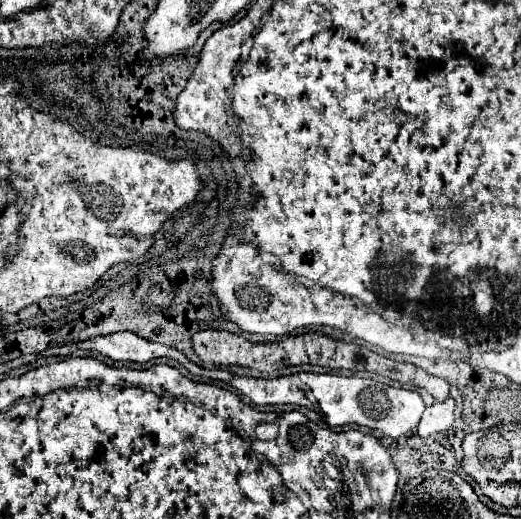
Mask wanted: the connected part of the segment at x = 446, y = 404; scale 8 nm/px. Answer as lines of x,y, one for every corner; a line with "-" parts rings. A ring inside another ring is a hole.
448,397
446,401
438,401
430,407
426,407
420,423
418,423
418,435
430,437
434,433
450,429
454,423
454,399

